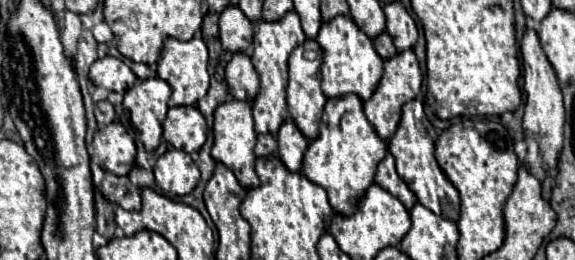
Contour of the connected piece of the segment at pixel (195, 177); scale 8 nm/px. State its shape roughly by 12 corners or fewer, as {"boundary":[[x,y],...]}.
{"boundary":[[170,149],[154,165],[158,187],[188,195],[200,171],[186,151]]}

